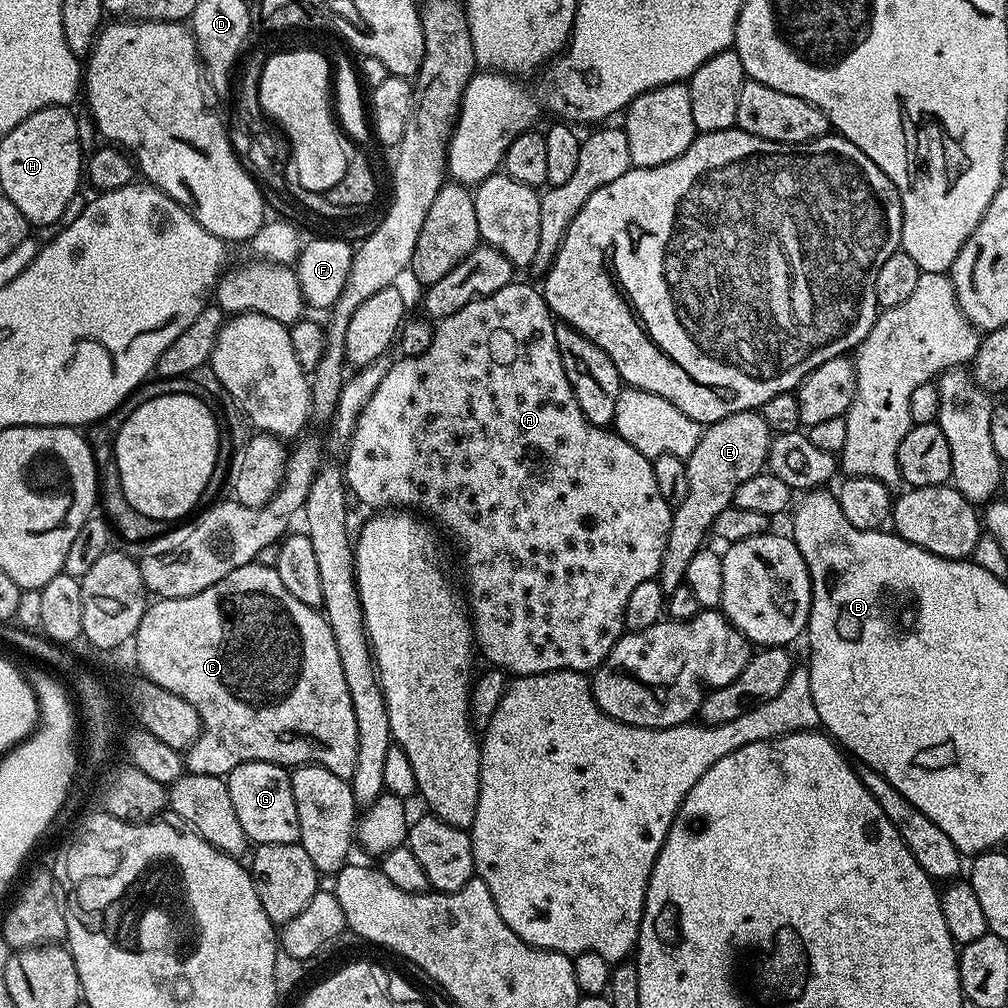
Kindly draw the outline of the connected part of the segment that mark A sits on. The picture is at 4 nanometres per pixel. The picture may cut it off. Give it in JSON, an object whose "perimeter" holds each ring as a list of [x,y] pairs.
{"perimeter":[[[513,282],[502,286],[502,290],[494,290],[494,294],[483,296],[466,306],[462,306],[462,310],[450,314],[446,319],[439,321],[435,325],[436,333],[432,339],[430,350],[426,350],[426,354],[400,356],[396,358],[396,361],[393,359],[389,363],[386,370],[386,378],[382,378],[382,382],[378,382],[378,390],[374,390],[374,395],[370,398],[370,402],[366,402],[362,414],[358,414],[358,422],[356,423],[354,434],[346,444],[346,448],[348,448],[348,461],[342,464],[347,491],[353,497],[356,495],[362,503],[369,504],[372,510],[415,510],[417,513],[427,517],[429,521],[435,522],[441,529],[444,527],[460,543],[460,552],[464,555],[464,576],[468,579],[466,604],[470,609],[474,640],[478,645],[479,655],[481,652],[488,659],[487,663],[491,667],[503,668],[505,673],[511,674],[513,677],[533,676],[534,674],[557,672],[558,670],[570,670],[571,672],[582,672],[585,674],[595,672],[597,666],[608,657],[610,650],[614,650],[614,646],[620,641],[620,637],[626,631],[624,627],[624,615],[626,614],[626,602],[630,598],[630,593],[642,582],[659,577],[660,567],[662,566],[662,554],[666,550],[666,542],[670,534],[672,513],[674,511],[666,502],[666,498],[662,498],[662,493],[658,491],[658,481],[654,478],[652,460],[639,453],[630,442],[624,441],[615,430],[609,430],[607,427],[599,424],[592,424],[586,418],[586,414],[582,414],[582,406],[578,406],[578,398],[574,398],[574,390],[566,378],[566,370],[562,370],[562,354],[558,354],[556,325],[557,321],[554,319],[552,311],[548,309],[547,302],[544,301],[544,293],[537,285],[535,288],[532,284]]]}

